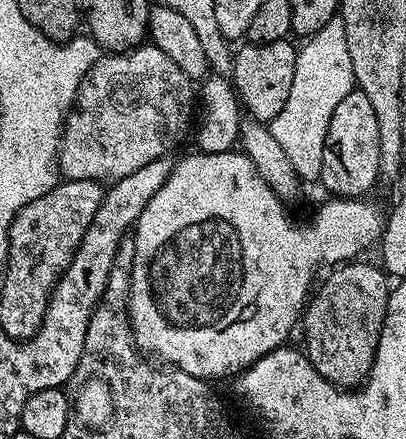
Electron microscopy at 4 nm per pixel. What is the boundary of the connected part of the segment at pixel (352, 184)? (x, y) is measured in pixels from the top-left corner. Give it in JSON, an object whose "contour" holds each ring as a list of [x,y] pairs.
{"contour":[[[354,90],[336,105],[336,113],[332,113],[332,121],[328,125],[328,137],[324,141],[324,165],[322,166],[321,186],[330,190],[329,194],[334,197],[362,197],[374,187],[374,182],[379,182],[380,176],[380,129],[376,125],[376,113],[372,110],[372,104],[364,93]]]}

